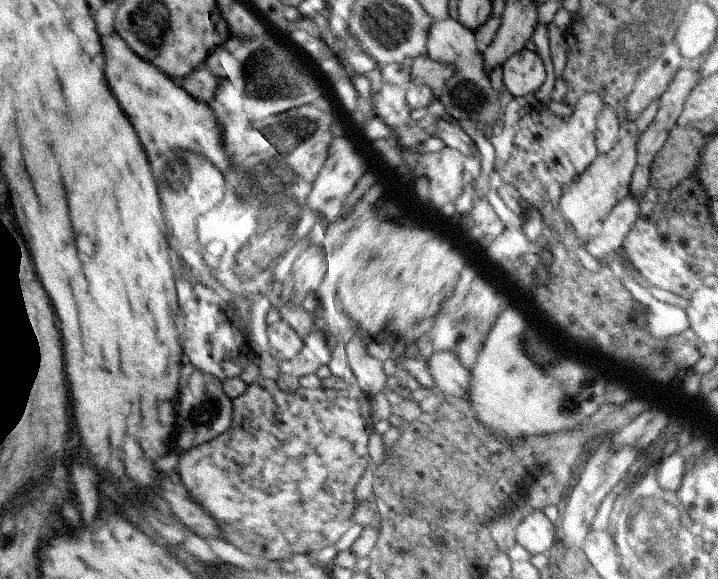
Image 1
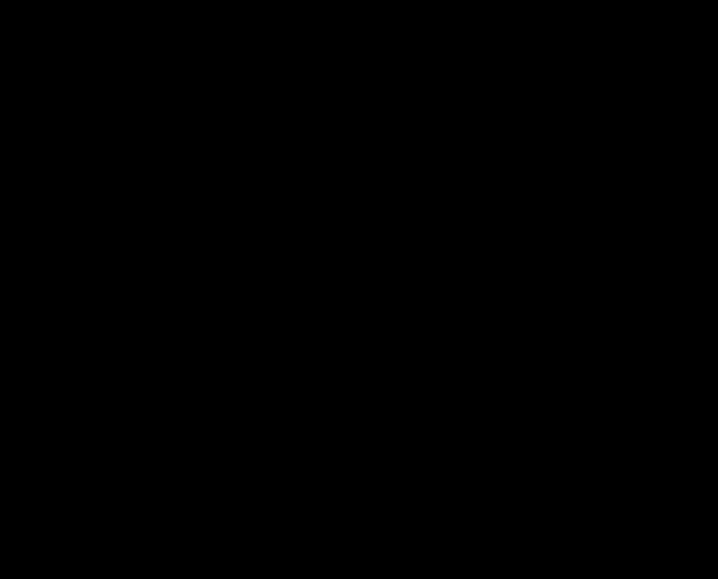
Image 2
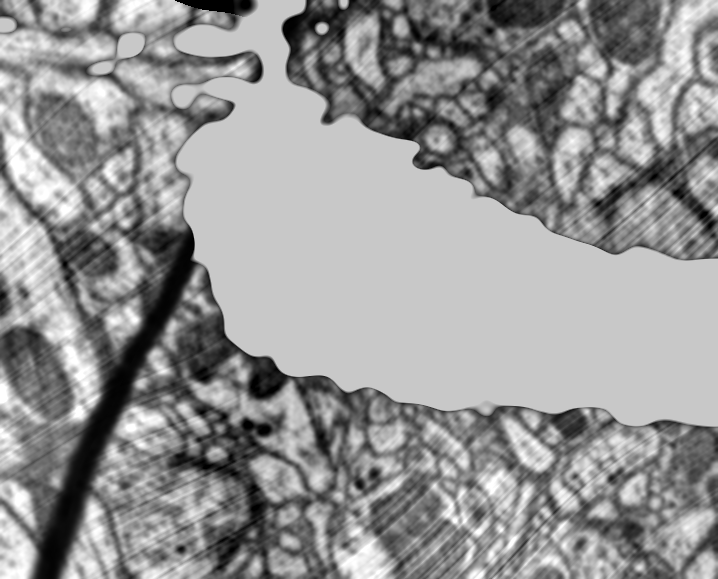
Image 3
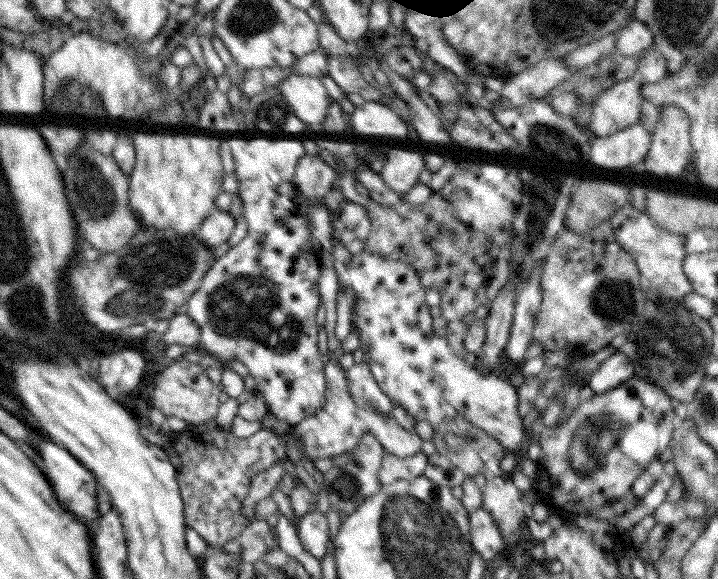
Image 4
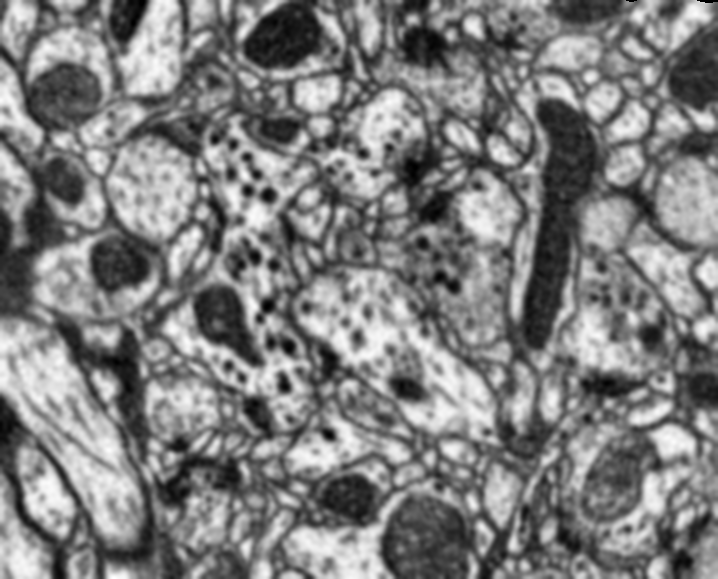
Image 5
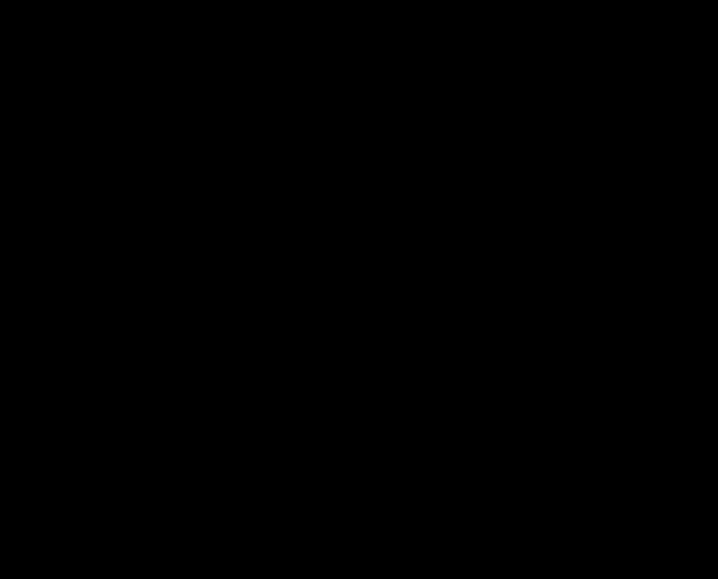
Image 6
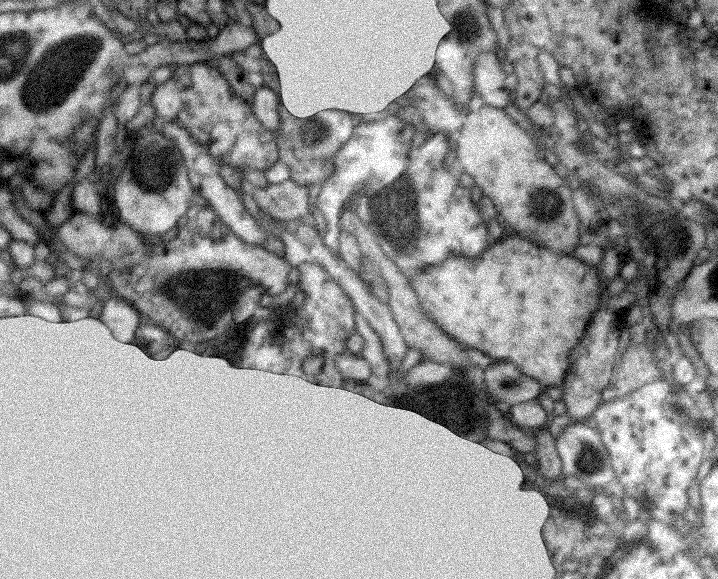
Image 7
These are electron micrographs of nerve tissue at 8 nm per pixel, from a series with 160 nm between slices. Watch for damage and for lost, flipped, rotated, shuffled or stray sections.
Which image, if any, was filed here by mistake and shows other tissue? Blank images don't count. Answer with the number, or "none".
7

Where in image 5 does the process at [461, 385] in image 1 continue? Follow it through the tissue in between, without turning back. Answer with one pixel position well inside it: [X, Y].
[236, 323]

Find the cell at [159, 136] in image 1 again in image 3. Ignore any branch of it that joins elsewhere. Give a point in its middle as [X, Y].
[47, 189]

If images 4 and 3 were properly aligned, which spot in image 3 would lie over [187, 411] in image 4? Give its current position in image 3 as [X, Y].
[126, 439]

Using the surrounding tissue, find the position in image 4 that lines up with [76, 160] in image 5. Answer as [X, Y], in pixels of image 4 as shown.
[86, 149]

